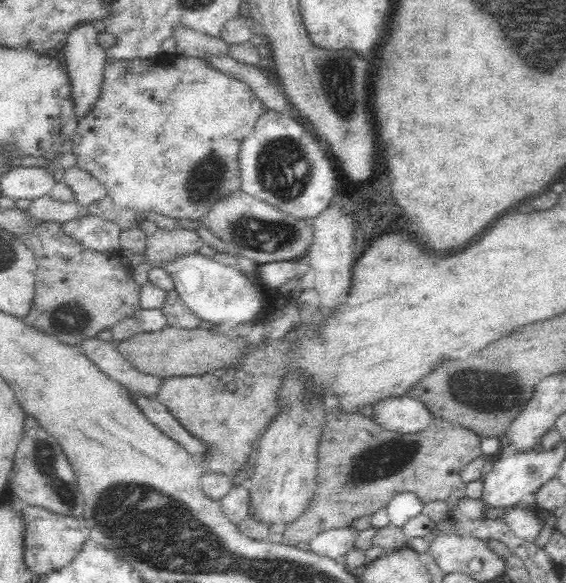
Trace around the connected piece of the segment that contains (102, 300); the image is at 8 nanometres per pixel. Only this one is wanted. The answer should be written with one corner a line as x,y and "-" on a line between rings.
36,222
26,230
24,239
35,255
35,295
30,313
23,318
38,331
56,336
62,343
78,348
80,343
97,337
100,331
114,327
116,323
135,317
142,309
140,306
140,285
132,279
132,266
124,263
120,248
110,251
94,251
76,241
61,223

